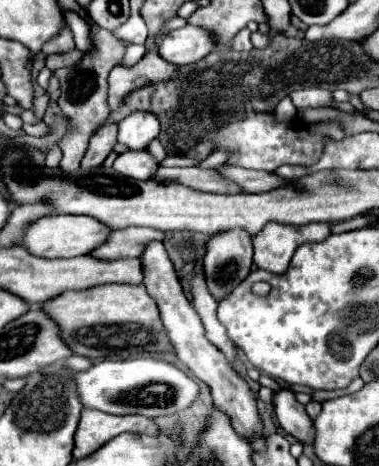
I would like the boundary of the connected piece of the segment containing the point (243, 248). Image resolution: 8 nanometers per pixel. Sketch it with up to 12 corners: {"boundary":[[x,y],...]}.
{"boundary":[[217,232],[205,244],[209,290],[221,300],[251,270],[251,234]]}

